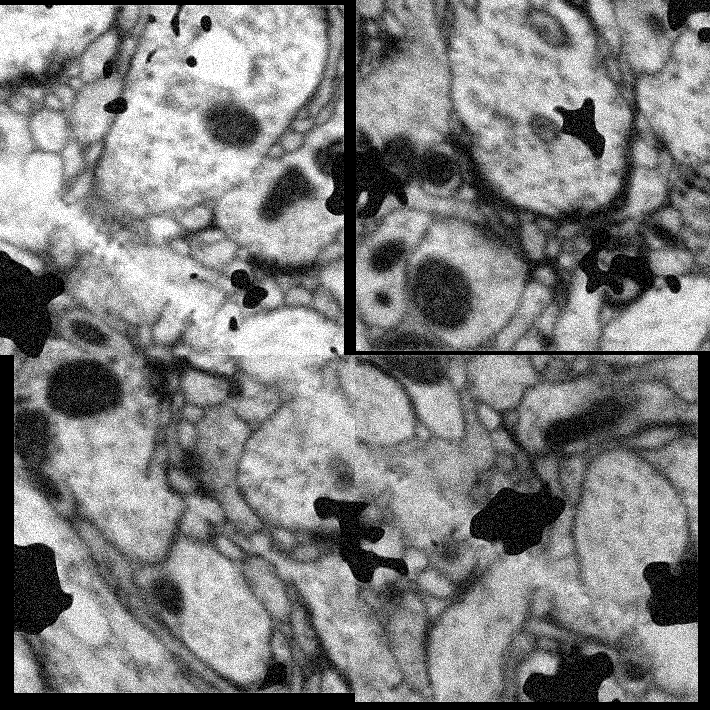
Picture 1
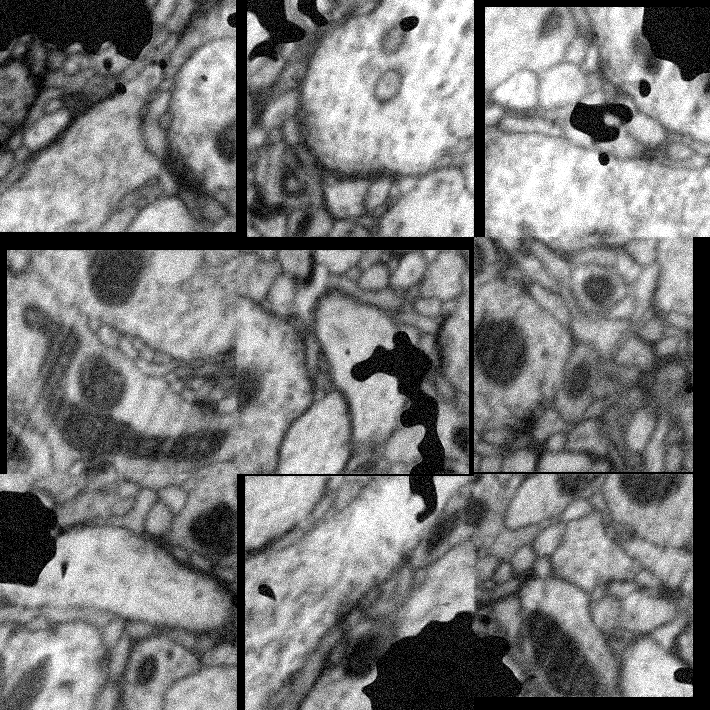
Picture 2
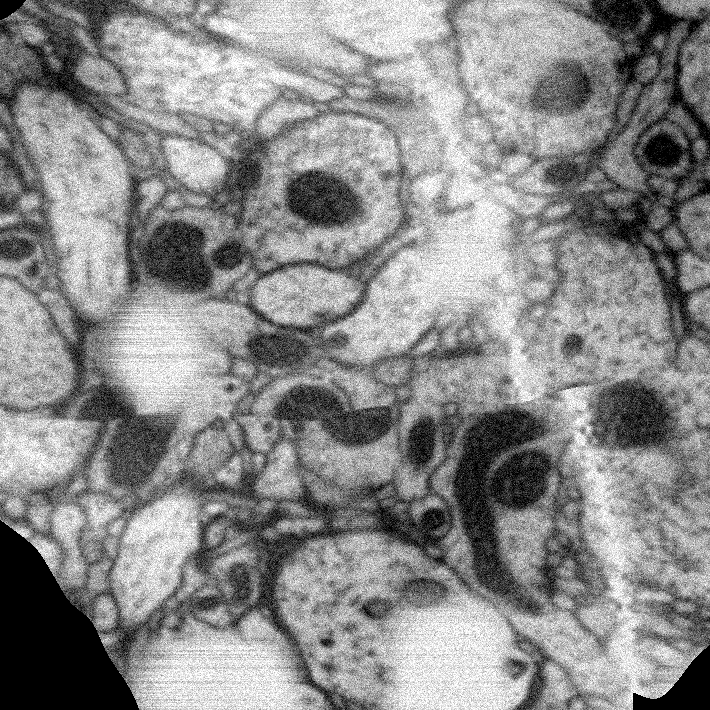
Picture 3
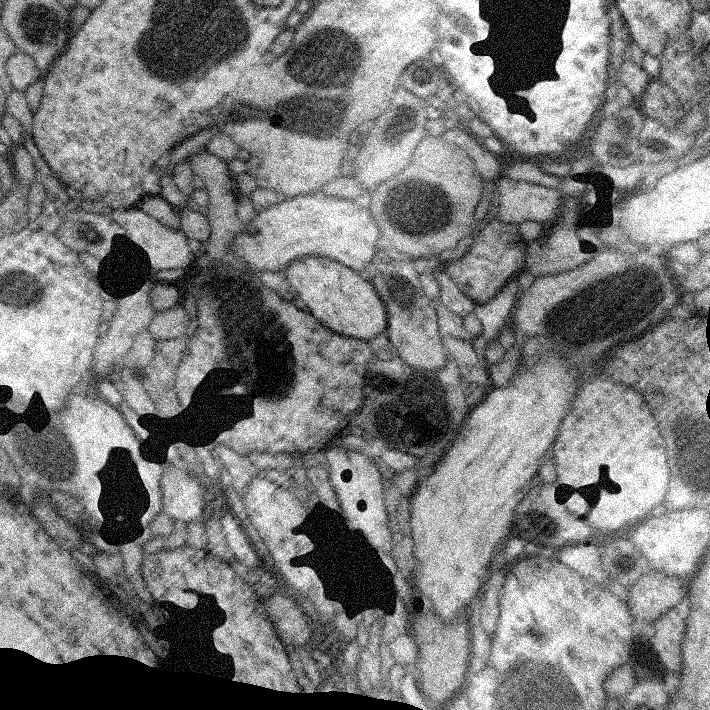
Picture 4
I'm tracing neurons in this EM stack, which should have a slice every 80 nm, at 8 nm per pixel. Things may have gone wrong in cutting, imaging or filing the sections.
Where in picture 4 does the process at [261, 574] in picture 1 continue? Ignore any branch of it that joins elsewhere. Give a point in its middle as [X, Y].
[182, 500]

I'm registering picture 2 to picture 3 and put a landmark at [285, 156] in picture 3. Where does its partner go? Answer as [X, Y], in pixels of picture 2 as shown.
[189, 143]

